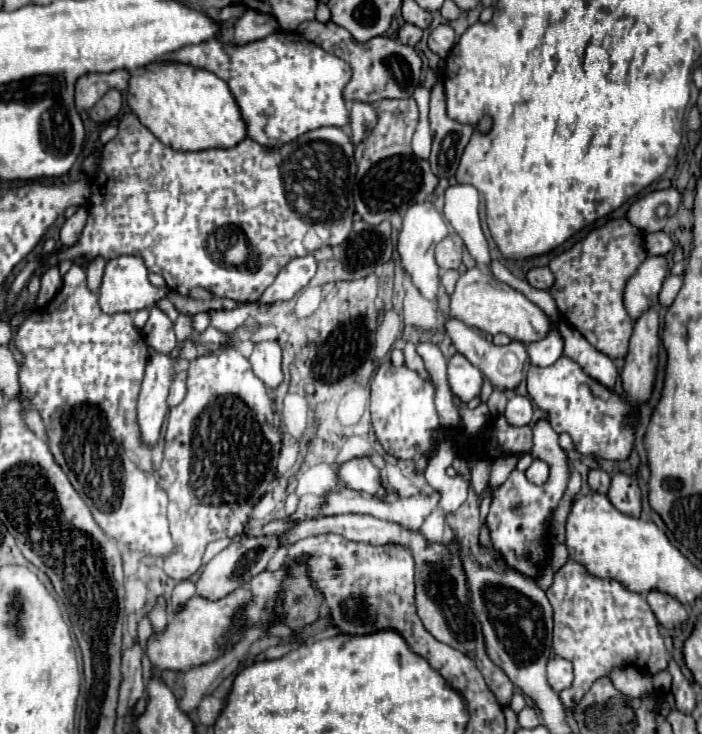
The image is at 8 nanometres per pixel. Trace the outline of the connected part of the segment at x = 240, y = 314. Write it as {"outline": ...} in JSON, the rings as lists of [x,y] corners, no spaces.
{"outline":[[[244,304],[236,310],[210,310],[210,326],[222,330],[222,332],[234,332],[252,310],[256,310],[258,304]]]}

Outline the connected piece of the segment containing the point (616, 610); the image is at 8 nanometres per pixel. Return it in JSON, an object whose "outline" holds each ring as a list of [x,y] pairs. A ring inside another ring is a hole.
{"outline":[[[566,562],[560,572],[554,576],[554,584],[548,588],[548,600],[554,608],[554,652],[560,658],[566,658],[574,664],[574,682],[568,690],[560,692],[560,700],[566,706],[566,714],[572,716],[572,708],[580,698],[588,692],[588,688],[602,676],[608,676],[614,666],[620,664],[642,664],[636,666],[640,672],[654,676],[668,666],[668,652],[664,638],[658,632],[658,620],[652,614],[646,598],[642,594],[634,594],[626,590],[622,584],[614,580],[594,578],[584,566],[576,562]]]}

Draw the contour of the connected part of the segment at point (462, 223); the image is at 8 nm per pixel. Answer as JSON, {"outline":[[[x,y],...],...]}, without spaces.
{"outline":[[[454,184],[446,190],[446,206],[444,216],[452,224],[452,228],[464,240],[468,252],[478,262],[478,266],[490,268],[490,252],[484,232],[480,228],[478,216],[478,190],[470,184]]]}

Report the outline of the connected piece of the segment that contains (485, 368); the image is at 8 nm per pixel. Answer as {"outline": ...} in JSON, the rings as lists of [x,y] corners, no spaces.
{"outline":[[[448,320],[446,322],[446,334],[450,336],[454,348],[464,354],[476,368],[480,368],[484,372],[484,376],[492,382],[494,388],[506,392],[506,390],[516,390],[518,384],[524,378],[524,364],[528,360],[524,344],[522,342],[510,342],[508,346],[496,346],[492,344],[488,338],[484,338],[480,334],[480,330],[470,328],[466,324],[462,324],[460,320]]]}

